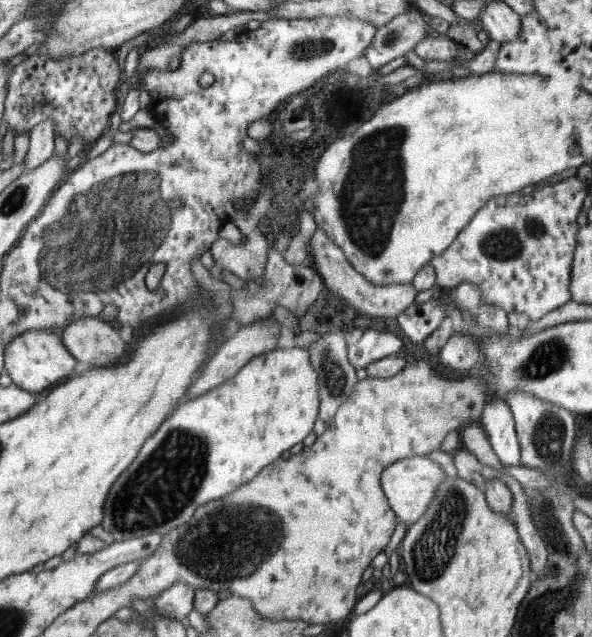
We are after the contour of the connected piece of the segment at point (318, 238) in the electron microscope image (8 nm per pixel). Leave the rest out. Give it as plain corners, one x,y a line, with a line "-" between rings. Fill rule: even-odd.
318,228
310,237
312,239
309,241
309,248
311,248
313,268
324,279
325,288
330,290
331,294
341,296
343,300
347,300
351,306
354,306
360,312
371,315
371,317
396,318
397,315
401,315
406,308
409,308
415,302
418,290
415,290
411,283
375,286
359,276
357,270
352,267
345,254
343,254
343,250
333,244
332,238
327,236
325,230

